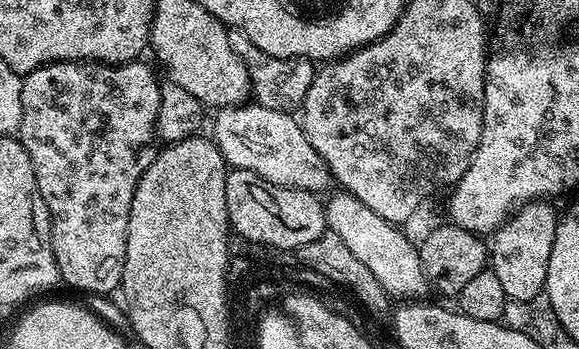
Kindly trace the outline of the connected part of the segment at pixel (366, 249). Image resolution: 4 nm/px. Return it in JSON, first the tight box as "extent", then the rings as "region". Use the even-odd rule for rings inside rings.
{"extent":[324,189,427,301],"region":[[[344,189],[334,190],[324,200],[325,222],[328,230],[333,231],[367,269],[375,276],[375,281],[383,285],[386,296],[397,301],[413,301],[427,291],[420,250],[404,235],[396,223],[389,223],[379,213],[371,213],[355,196]],[[333,195],[333,196],[332,196]],[[394,295],[394,296],[393,296]]]}

